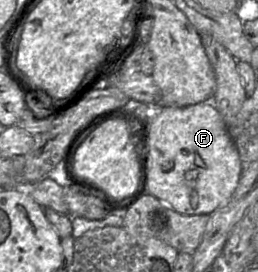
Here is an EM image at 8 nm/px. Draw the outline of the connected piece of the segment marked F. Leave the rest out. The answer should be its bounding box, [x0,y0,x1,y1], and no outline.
[141,101,242,215]

